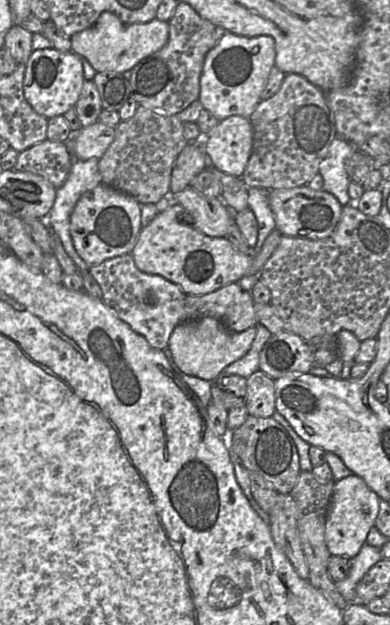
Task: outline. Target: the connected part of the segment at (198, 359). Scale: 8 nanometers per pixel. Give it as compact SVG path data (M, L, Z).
M203 317L178 324L168 341L174 366L179 372L214 382L223 369L247 354L256 336L256 326L232 332L218 319Z

